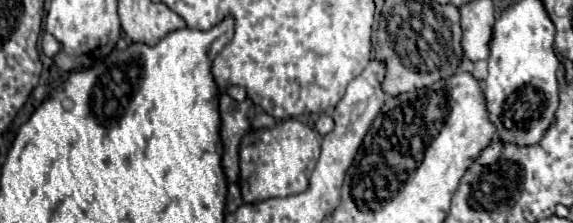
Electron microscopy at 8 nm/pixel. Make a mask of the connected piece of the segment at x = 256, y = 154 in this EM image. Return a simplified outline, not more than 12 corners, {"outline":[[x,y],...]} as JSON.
{"outline":[[298,119],[240,141],[246,203],[308,187],[322,135]]}

